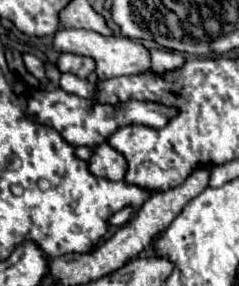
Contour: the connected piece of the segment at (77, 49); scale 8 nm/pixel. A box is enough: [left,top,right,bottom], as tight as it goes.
[53,28,151,78]

